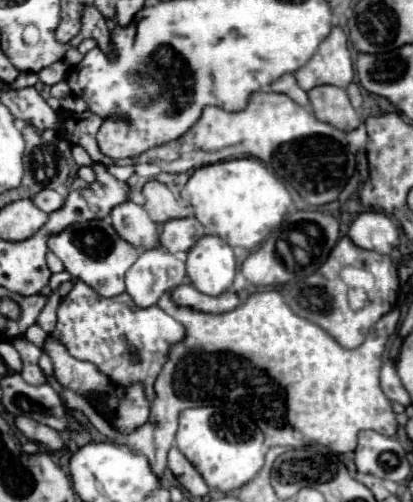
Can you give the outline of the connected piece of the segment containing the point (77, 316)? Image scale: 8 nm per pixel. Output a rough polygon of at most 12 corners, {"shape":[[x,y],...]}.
{"shape":[[77,281],[53,337],[149,401],[185,327],[127,293],[105,299]]}

